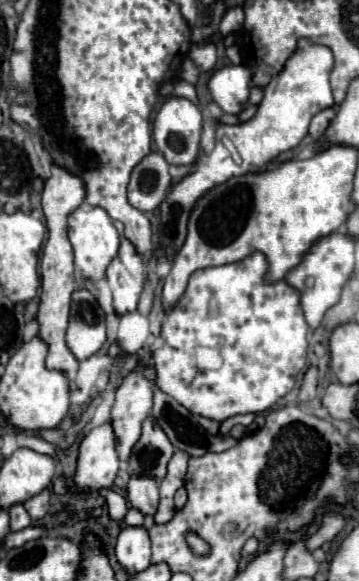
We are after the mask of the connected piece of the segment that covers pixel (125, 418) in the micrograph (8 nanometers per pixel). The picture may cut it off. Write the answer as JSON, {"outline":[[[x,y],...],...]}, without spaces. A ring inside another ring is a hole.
{"outline":[[[144,366],[144,368],[136,368],[134,372],[130,372],[122,384],[116,390],[116,402],[112,406],[112,430],[116,434],[116,450],[118,450],[118,458],[122,462],[130,460],[132,448],[134,444],[140,440],[142,434],[142,422],[146,420],[146,416],[150,414],[152,408],[152,390],[156,386],[156,374],[152,366]]]}

